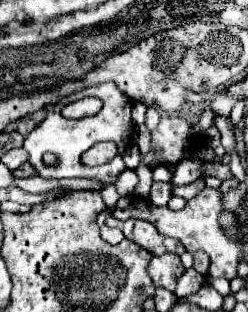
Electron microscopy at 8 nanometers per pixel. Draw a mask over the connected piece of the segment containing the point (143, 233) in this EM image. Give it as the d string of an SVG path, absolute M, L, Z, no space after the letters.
M109 216L106 219L106 225L109 227L120 227L124 237L138 243L140 247L144 247L146 251L150 251L152 255L164 255L164 253L176 253L182 255L186 251L186 247L172 239L172 237L164 237L158 233L158 229L142 219L126 219L126 221L118 221Z

